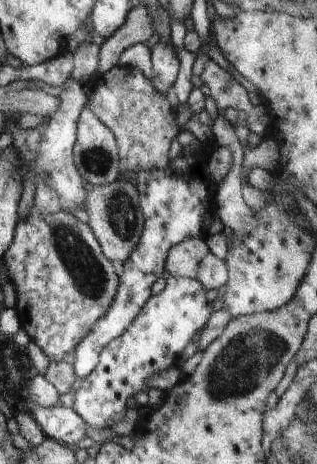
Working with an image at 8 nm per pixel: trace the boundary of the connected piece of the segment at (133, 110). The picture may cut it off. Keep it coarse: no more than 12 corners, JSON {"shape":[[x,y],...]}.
{"shape":[[134,66],[91,86],[120,178],[164,169],[180,133],[166,94]]}

